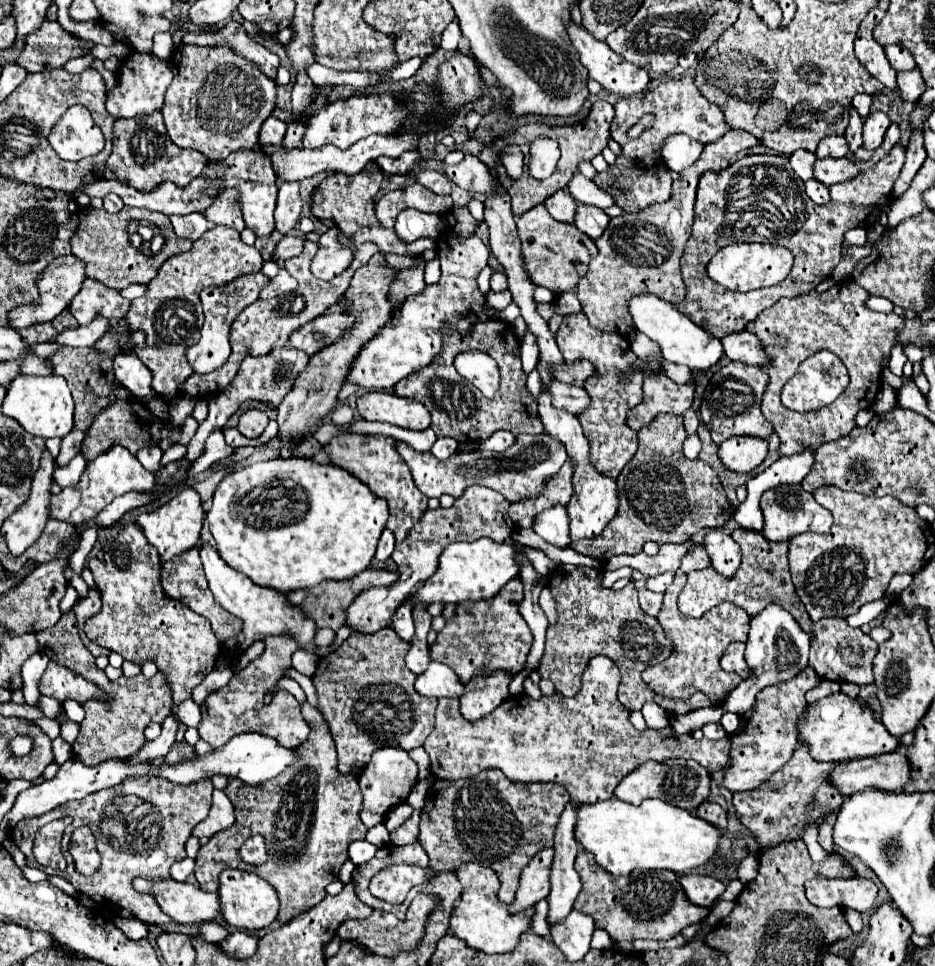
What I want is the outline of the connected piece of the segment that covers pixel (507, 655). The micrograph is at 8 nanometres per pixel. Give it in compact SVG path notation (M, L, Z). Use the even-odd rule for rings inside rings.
M516 576L494 598L486 602L458 604L456 614L446 622L442 632L438 632L438 640L430 650L430 658L448 664L464 684L480 672L508 670L514 674L522 670L532 646L532 632L520 614L522 600L524 584Z

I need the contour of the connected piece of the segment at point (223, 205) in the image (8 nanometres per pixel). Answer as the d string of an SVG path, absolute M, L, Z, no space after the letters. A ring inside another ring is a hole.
M226 190L226 194L222 194L222 198L204 212L204 218L216 226L230 226L242 232L246 226L242 214L238 214L238 206L234 206L234 198L238 198L238 194L234 194L234 190Z

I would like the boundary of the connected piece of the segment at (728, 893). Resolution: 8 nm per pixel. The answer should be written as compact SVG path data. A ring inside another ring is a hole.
M736 878L736 880L732 880L732 882L726 886L724 894L722 894L718 900L736 900L736 898L738 898L738 894L742 892L742 888L744 888L744 884Z

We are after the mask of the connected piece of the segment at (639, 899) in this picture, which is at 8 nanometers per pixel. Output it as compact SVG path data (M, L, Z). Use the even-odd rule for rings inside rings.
M580 850L576 856L576 872L582 880L582 892L574 908L592 916L596 928L606 930L614 942L636 938L670 940L686 926L700 924L710 914L710 908L696 906L686 898L678 876L670 870L634 870L626 876L614 876L598 866L590 852Z

